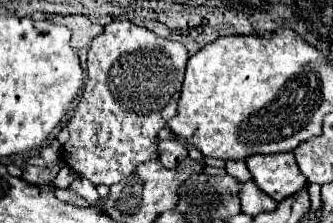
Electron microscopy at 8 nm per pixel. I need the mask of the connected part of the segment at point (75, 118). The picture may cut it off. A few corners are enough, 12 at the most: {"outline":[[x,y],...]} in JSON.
{"outline":[[130,22],[92,40],[64,162],[112,186],[158,158],[188,50]]}

